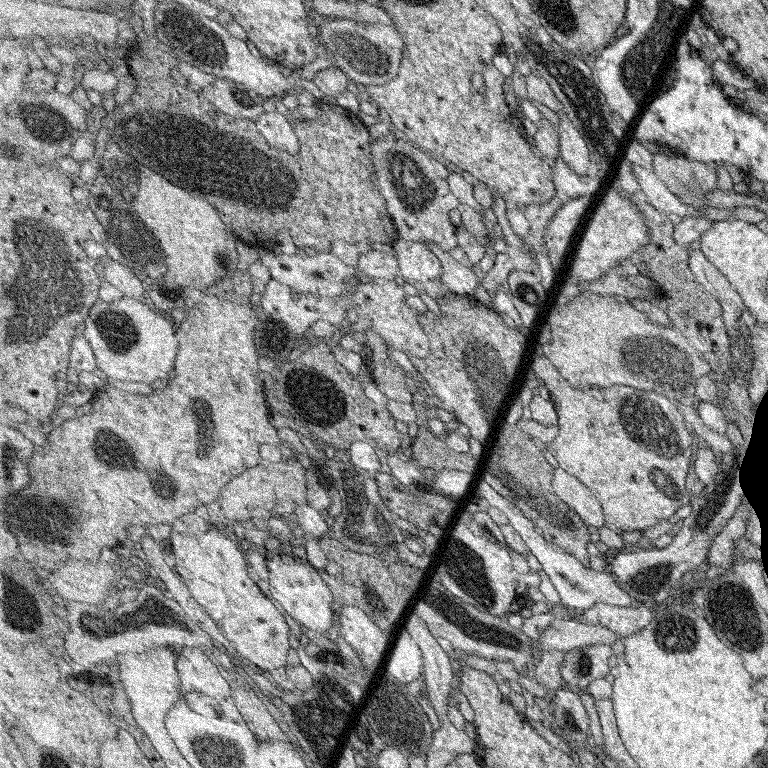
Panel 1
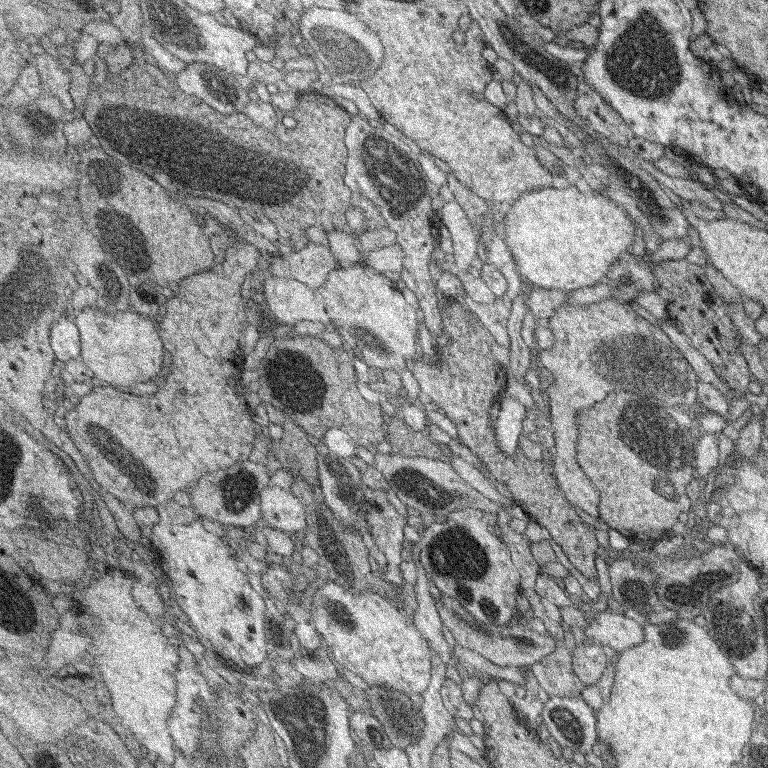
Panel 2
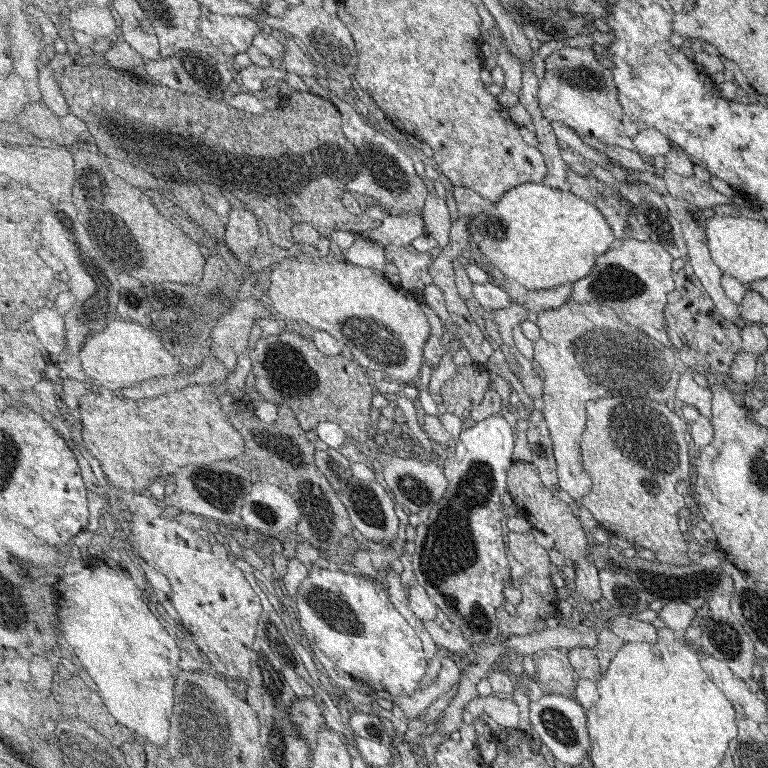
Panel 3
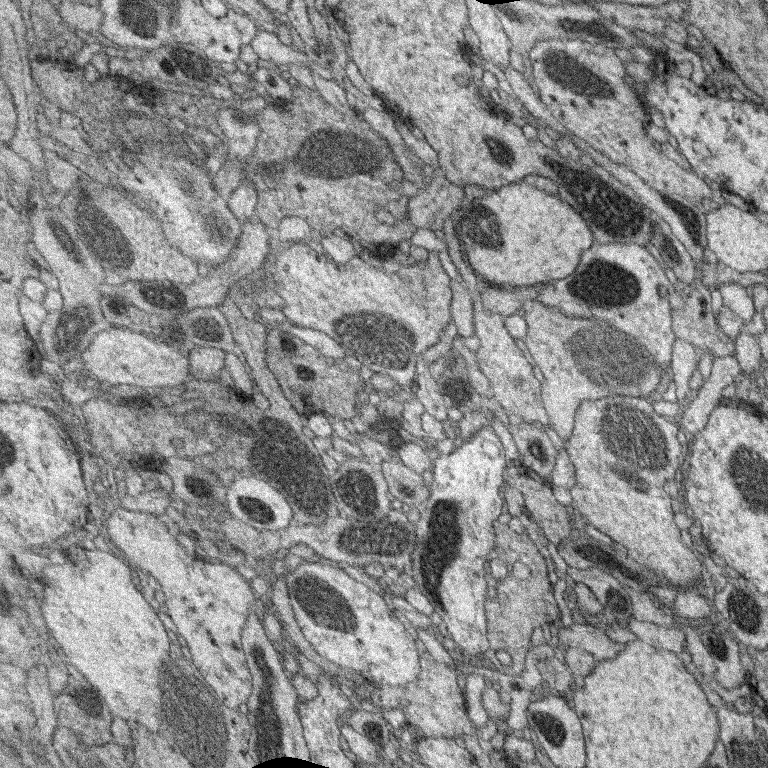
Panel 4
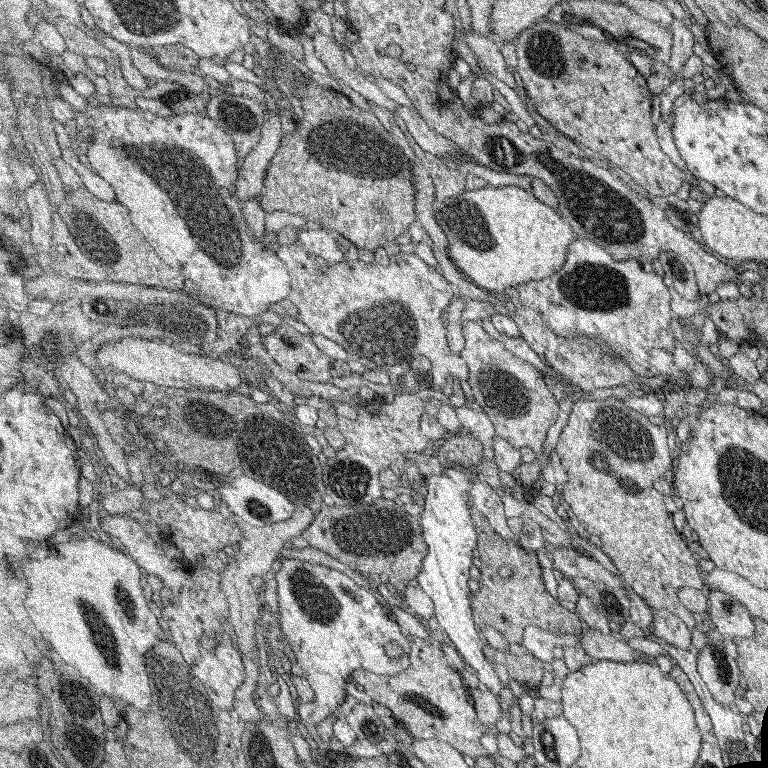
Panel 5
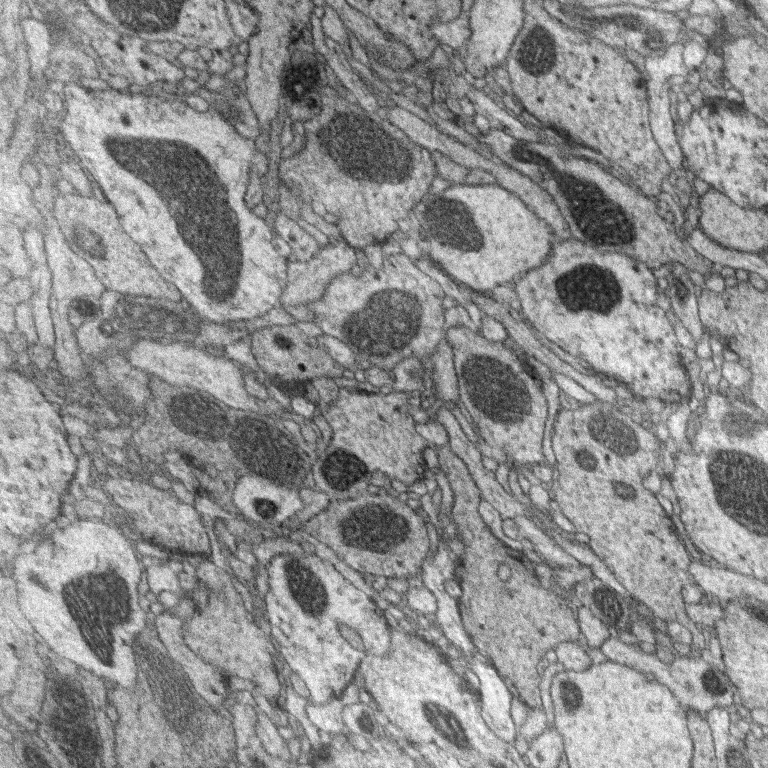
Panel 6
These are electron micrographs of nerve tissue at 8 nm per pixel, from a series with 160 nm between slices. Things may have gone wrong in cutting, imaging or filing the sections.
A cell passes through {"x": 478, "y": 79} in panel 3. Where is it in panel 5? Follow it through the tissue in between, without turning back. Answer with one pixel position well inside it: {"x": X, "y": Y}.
{"x": 406, "y": 35}

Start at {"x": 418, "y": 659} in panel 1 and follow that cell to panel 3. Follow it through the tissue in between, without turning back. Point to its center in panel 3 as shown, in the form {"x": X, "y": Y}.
{"x": 353, "y": 621}

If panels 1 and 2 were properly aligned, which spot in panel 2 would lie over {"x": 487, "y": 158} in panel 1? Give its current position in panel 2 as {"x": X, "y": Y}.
{"x": 474, "y": 152}

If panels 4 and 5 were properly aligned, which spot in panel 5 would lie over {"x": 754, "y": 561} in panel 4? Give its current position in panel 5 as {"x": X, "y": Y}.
{"x": 754, "y": 561}

